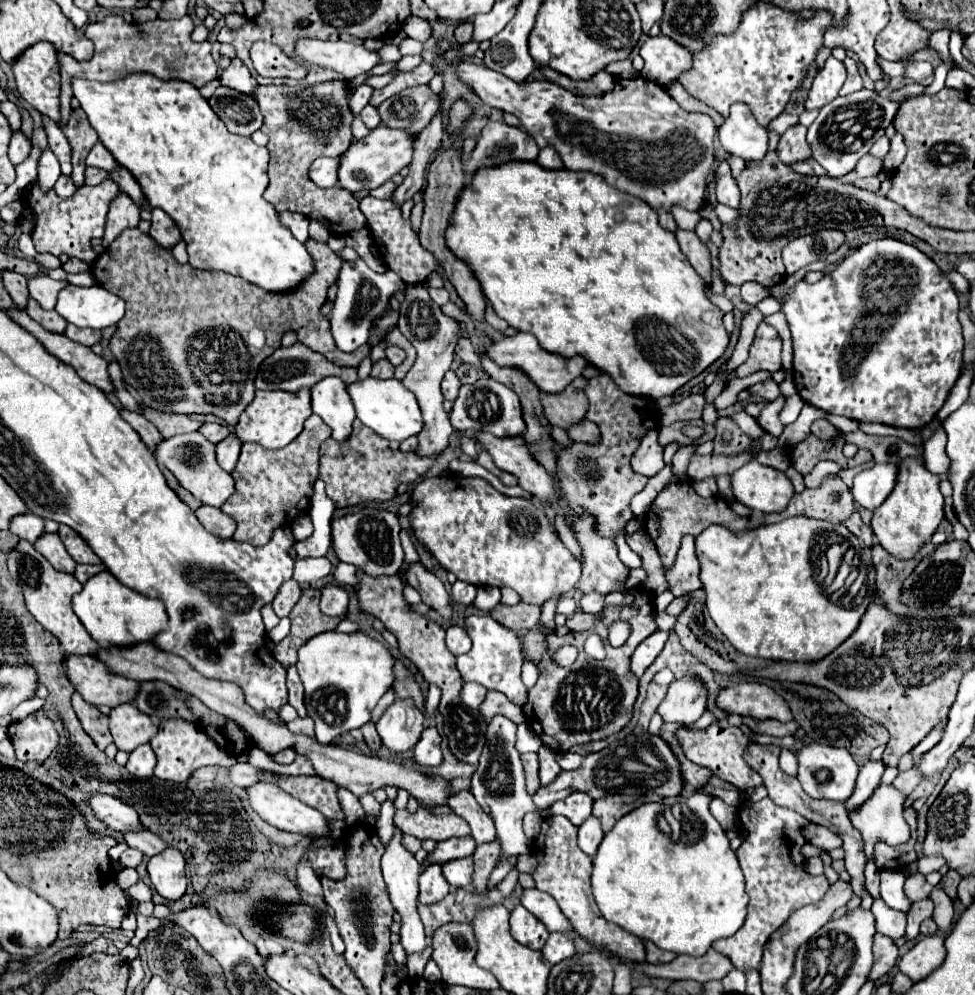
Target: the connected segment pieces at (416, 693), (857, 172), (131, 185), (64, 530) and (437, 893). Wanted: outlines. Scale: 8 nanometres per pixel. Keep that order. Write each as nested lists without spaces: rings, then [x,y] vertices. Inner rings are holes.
[[[394,659],[395,680],[393,689],[395,690],[396,698],[412,698],[414,703],[422,713],[424,712],[425,698],[423,697],[419,685],[414,679],[413,673],[407,669],[403,662],[399,659]]]
[[[864,155],[860,159],[860,163],[856,165],[856,169],[852,169],[850,173],[838,177],[838,181],[842,183],[854,183],[856,179],[862,179],[862,177],[870,177],[870,175],[878,175],[882,171],[882,161],[872,157],[872,155]]]
[[[120,167],[120,171],[114,171],[110,177],[112,177],[120,187],[122,187],[122,191],[124,191],[124,193],[128,193],[128,195],[130,195],[130,199],[132,199],[138,207],[142,207],[142,203],[146,201],[146,199],[144,199],[144,193],[142,193],[142,189],[140,189],[138,181],[128,173],[128,169]]]
[[[60,525],[58,535],[60,535],[62,543],[66,545],[66,551],[70,553],[70,557],[76,563],[92,563],[92,565],[100,565],[102,563],[100,557],[96,557],[96,553],[88,547],[88,543],[74,529],[70,529],[68,525]]]
[[[432,863],[422,867],[420,873],[420,903],[436,903],[450,893],[450,883],[444,879],[440,865]]]

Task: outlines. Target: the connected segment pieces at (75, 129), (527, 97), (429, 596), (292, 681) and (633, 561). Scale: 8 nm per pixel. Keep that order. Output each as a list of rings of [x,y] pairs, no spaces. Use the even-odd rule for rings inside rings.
[[[74,109],[68,123],[62,127],[64,135],[68,137],[70,145],[72,145],[72,181],[80,187],[84,185],[84,169],[86,169],[86,155],[88,151],[94,147],[94,143],[98,141],[96,131],[90,127],[88,117],[84,115],[82,109]]]
[[[460,61],[460,63],[458,63],[458,75],[460,75],[460,79],[462,79],[464,83],[468,83],[468,85],[476,91],[476,95],[478,95],[486,105],[516,115],[516,117],[520,119],[522,129],[526,129],[526,131],[536,139],[538,147],[548,147],[548,145],[554,147],[554,149],[560,153],[560,157],[562,157],[566,169],[598,173],[598,175],[602,175],[612,187],[618,187],[620,191],[630,193],[630,195],[640,197],[642,201],[646,201],[654,211],[666,209],[666,211],[670,213],[672,207],[684,207],[684,209],[688,209],[688,211],[700,211],[700,207],[704,207],[704,203],[706,203],[706,177],[714,173],[712,165],[714,165],[714,133],[716,133],[716,125],[714,125],[714,121],[712,121],[708,115],[704,115],[704,113],[690,113],[690,111],[684,111],[684,109],[682,109],[660,85],[656,85],[654,81],[648,81],[648,79],[644,79],[644,77],[616,79],[614,87],[618,87],[618,89],[606,91],[604,95],[574,95],[572,91],[566,91],[564,87],[560,87],[560,85],[556,85],[556,83],[550,83],[550,81],[546,81],[546,79],[544,79],[544,81],[524,81],[524,83],[516,83],[516,81],[512,81],[510,77],[506,77],[506,75],[502,75],[502,73],[496,73],[496,71],[488,69],[488,67],[484,67],[484,65],[474,65],[474,63],[470,63],[470,61]]]
[[[410,563],[406,573],[406,583],[416,587],[416,591],[422,595],[422,601],[430,605],[432,609],[440,611],[442,617],[452,615],[452,605],[450,605],[450,595],[446,593],[442,581],[430,573],[422,563]]]
[[[290,665],[286,669],[286,687],[288,687],[288,693],[290,693],[290,699],[288,703],[298,711],[300,717],[306,717],[306,707],[304,707],[304,687],[302,687],[302,681],[296,673],[296,667]]]
[[[624,535],[618,536],[615,543],[618,548],[618,555],[620,557],[620,560],[627,567],[629,567],[630,569],[641,567],[641,558],[629,548]]]

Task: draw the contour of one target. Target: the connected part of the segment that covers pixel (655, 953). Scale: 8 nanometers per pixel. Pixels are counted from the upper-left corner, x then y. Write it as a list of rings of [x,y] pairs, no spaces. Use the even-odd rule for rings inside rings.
[[[644,941],[644,947],[646,947],[646,961],[648,963],[668,963],[676,957],[672,951],[658,949],[652,941]]]

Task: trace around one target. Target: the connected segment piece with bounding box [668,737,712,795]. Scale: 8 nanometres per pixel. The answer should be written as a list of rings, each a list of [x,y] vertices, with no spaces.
[[[672,737],[668,743],[672,743],[672,747],[674,747],[674,751],[676,751],[676,757],[680,757],[680,763],[682,763],[684,783],[686,783],[684,795],[694,795],[696,791],[704,789],[704,787],[708,785],[708,779],[712,777],[712,773],[710,773],[708,769],[702,769],[702,767],[698,767],[698,765],[692,765],[692,763],[684,757],[684,753],[680,751],[680,745],[676,743],[674,737]]]

